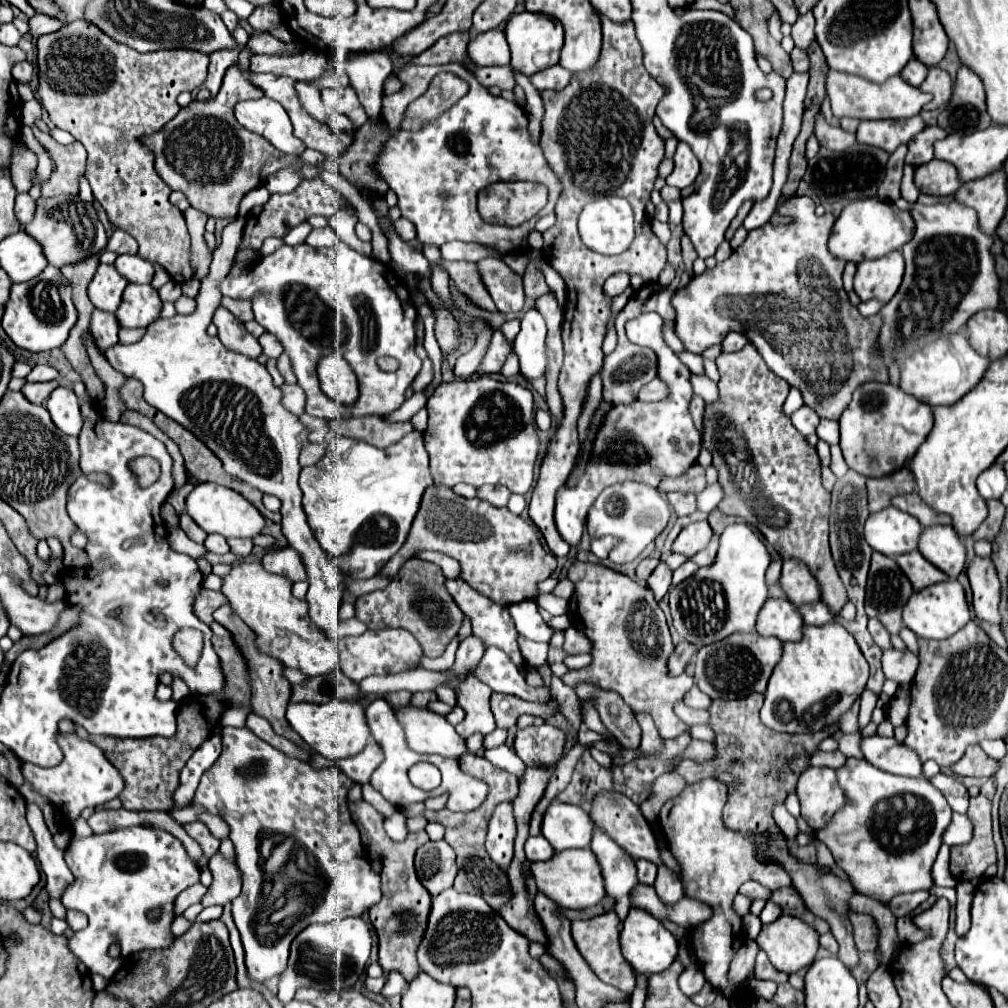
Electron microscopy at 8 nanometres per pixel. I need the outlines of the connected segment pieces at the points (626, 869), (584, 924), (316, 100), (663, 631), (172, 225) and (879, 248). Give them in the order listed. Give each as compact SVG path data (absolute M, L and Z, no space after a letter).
M598 827L594 829L590 849L596 853L600 863L606 893L616 897L618 905L626 905L628 893L638 885L634 859L628 857L628 853L624 853L624 849L620 849L616 843L612 843L612 839Z
M606 911L598 917L584 919L584 921L572 921L572 939L580 951L580 955L586 959L590 969L608 985L614 985L622 991L634 991L636 987L636 971L630 967L630 963L622 957L620 945L618 945L618 925L620 919L614 911Z
M324 75L320 79L312 79L312 81L296 81L296 95L300 99L300 105L304 107L304 111L310 117L314 117L320 123L328 121L328 115L324 111L322 101L320 101L320 91L328 83L330 83L330 75Z
M582 561L572 563L572 567L568 569L568 579L574 581L574 585L576 585L576 591L568 605L568 619L574 629L582 631L584 635L588 635L592 639L594 649L592 649L592 663L580 671L568 671L562 677L562 681L572 689L580 683L590 683L600 689L616 691L626 701L626 705L632 707L632 711L648 711L656 723L660 737L664 737L664 739L672 739L682 733L688 733L688 725L682 723L674 715L672 707L694 685L694 679L692 679L692 675L686 675L686 673L678 675L678 677L668 675L666 661L672 655L674 645L670 639L666 617L664 617L662 609L658 607L658 603L654 601L652 591L648 587L644 587L642 583L636 583L630 577L626 577L614 569L608 569L604 565L594 565L594 563L582 563Z
M78 19L64 25L56 33L42 35L38 39L38 95L42 107L48 111L52 123L68 131L76 141L80 141L88 153L86 161L86 179L92 187L94 199L104 207L110 217L110 223L118 229L128 231L140 245L140 257L160 263L176 283L184 283L192 277L190 267L190 235L186 229L184 215L178 207L168 201L172 189L162 181L154 169L154 155L142 143L142 137L148 137L162 129L170 119L180 111L176 97L182 91L198 89L208 71L208 55L172 49L172 51L154 51L154 53L136 53L128 45L112 41L106 33L100 33L96 25Z
M872 197L864 201L852 201L842 209L832 227L828 249L830 253L834 253L834 257L842 261L860 263L860 259L880 259L900 249L904 243L912 239L912 233L914 233L914 221L908 211L900 211L894 203L886 203Z

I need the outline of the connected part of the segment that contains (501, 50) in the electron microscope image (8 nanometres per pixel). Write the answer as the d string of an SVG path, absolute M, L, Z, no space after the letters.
M492 29L486 33L478 33L468 43L468 57L478 65L508 65L510 63L510 47L502 31Z

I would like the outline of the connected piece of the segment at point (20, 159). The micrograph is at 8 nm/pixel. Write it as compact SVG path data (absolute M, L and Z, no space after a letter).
M16 143L10 173L12 173L12 181L18 189L18 193L28 193L28 189L32 187L30 175L36 169L36 163L38 163L36 155L24 143Z

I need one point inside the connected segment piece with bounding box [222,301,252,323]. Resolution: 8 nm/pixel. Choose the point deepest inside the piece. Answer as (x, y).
(241, 309)

